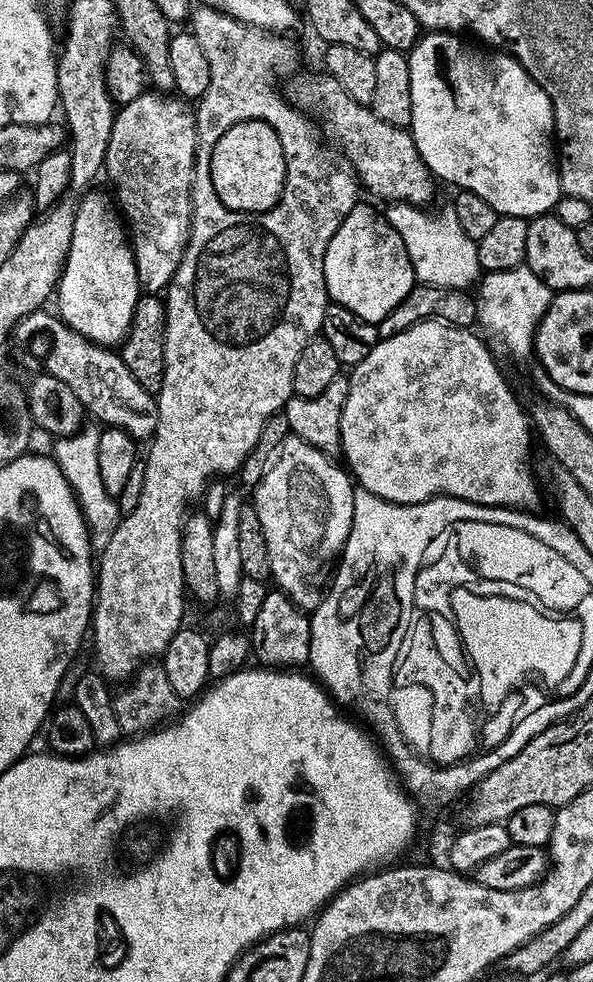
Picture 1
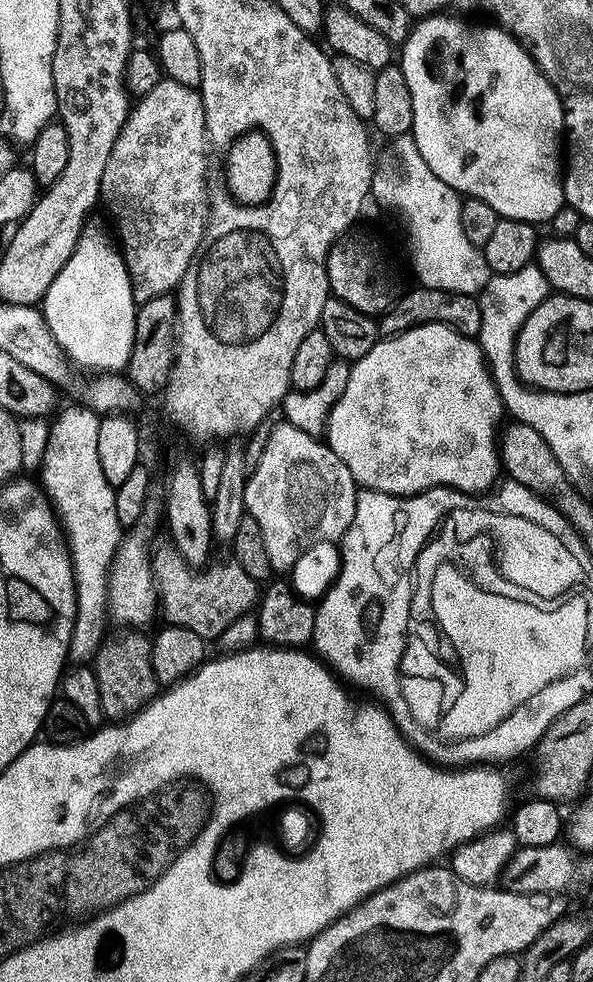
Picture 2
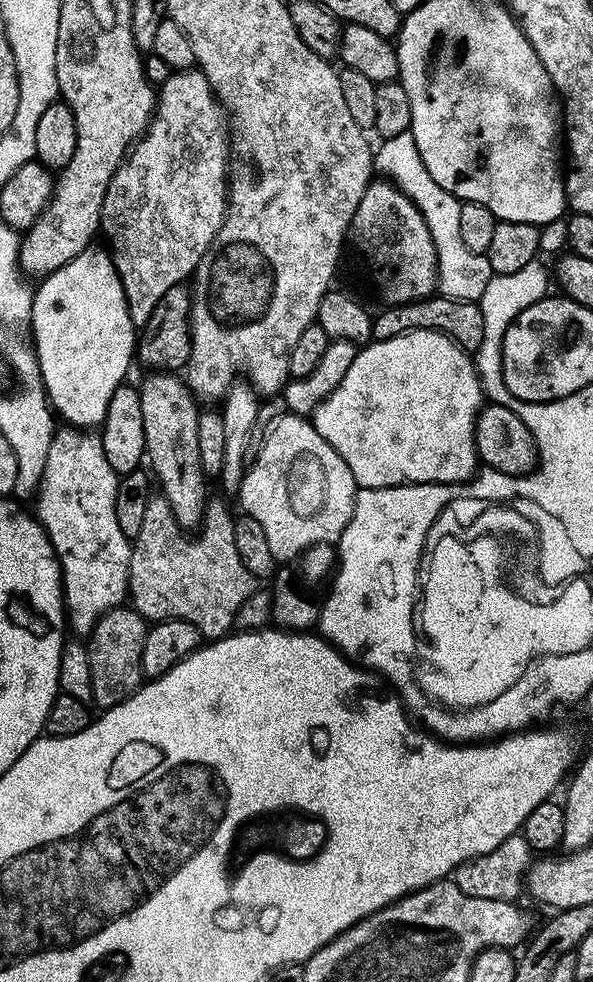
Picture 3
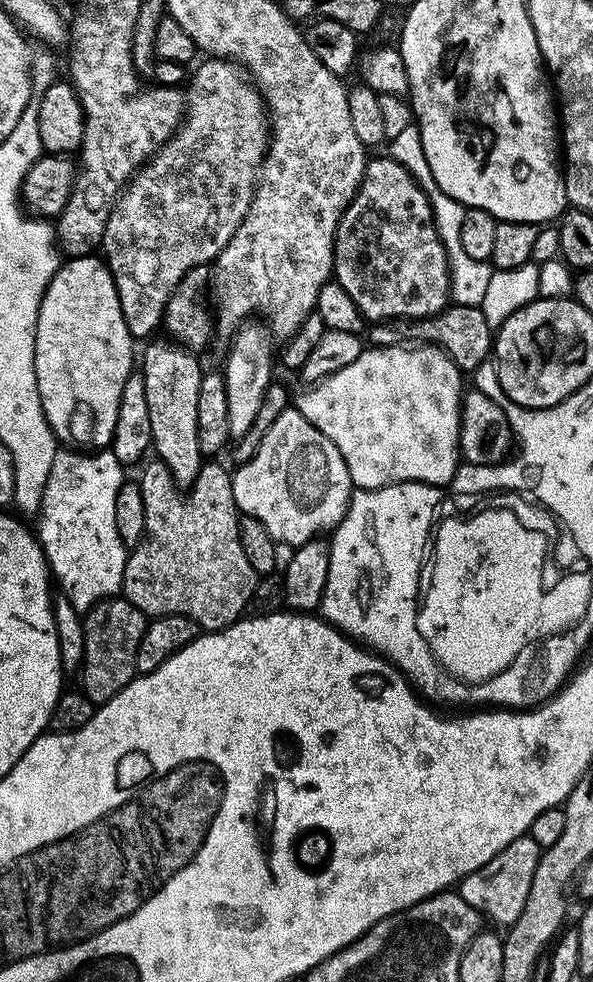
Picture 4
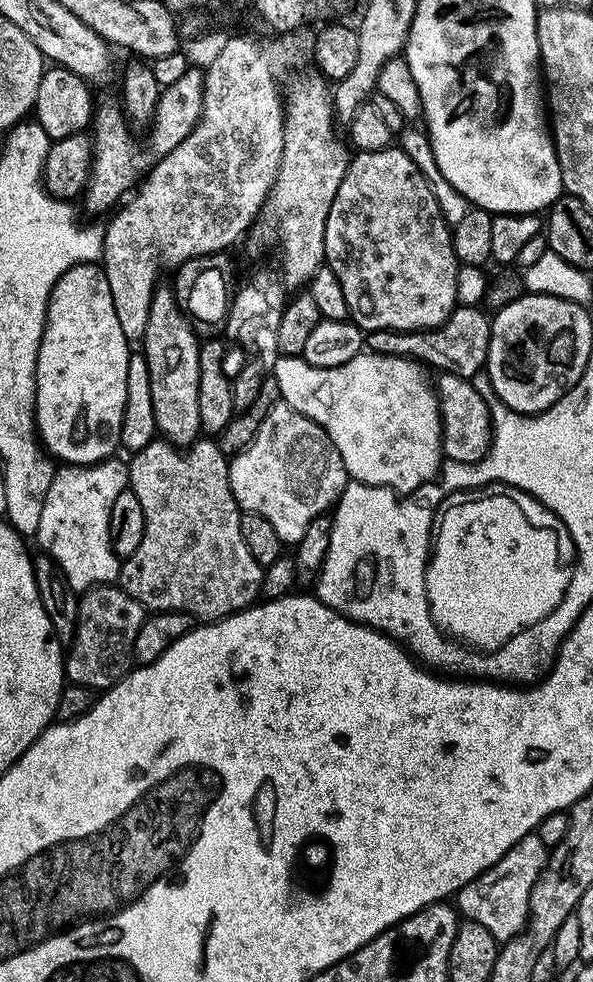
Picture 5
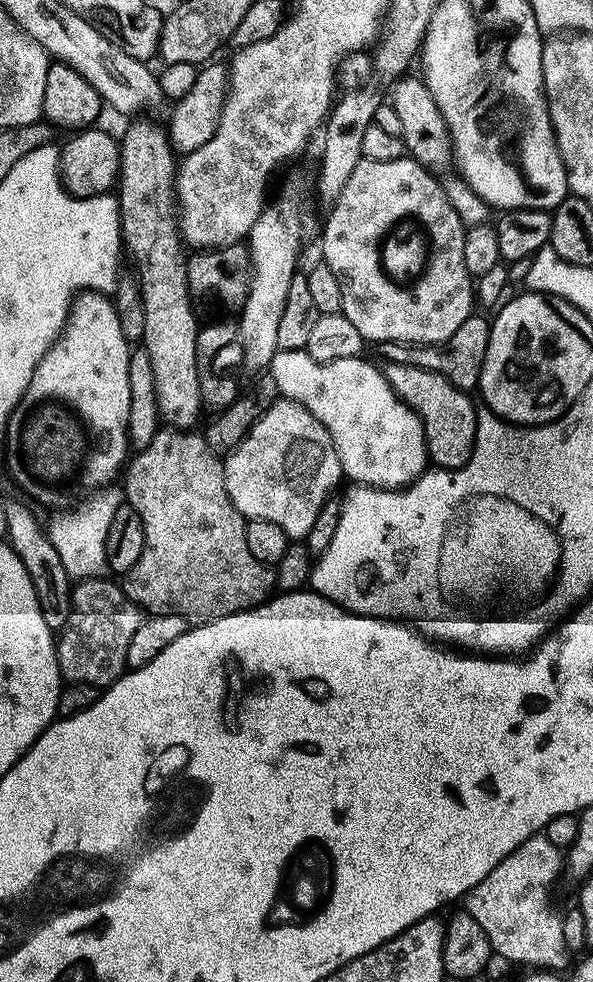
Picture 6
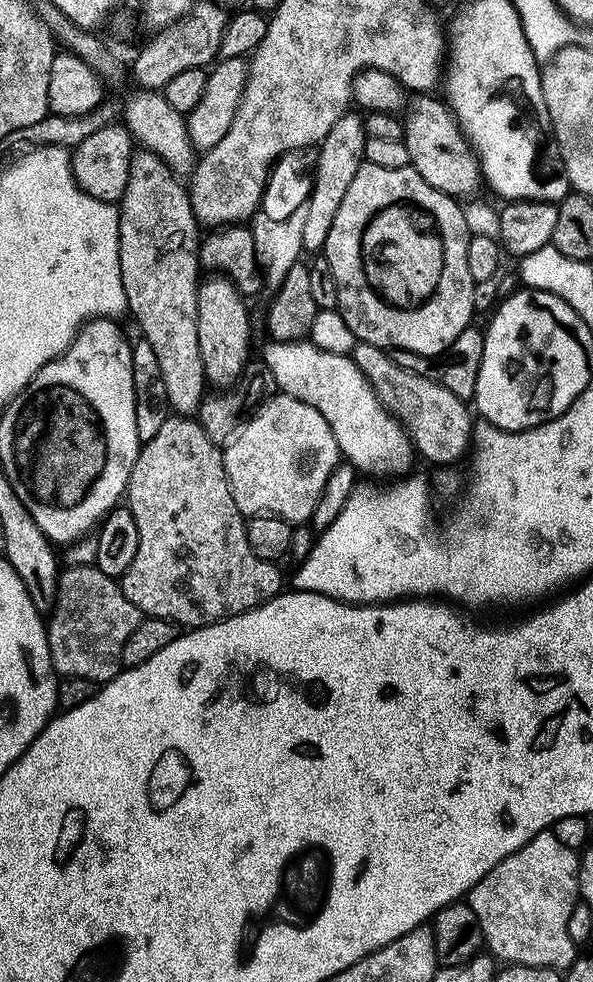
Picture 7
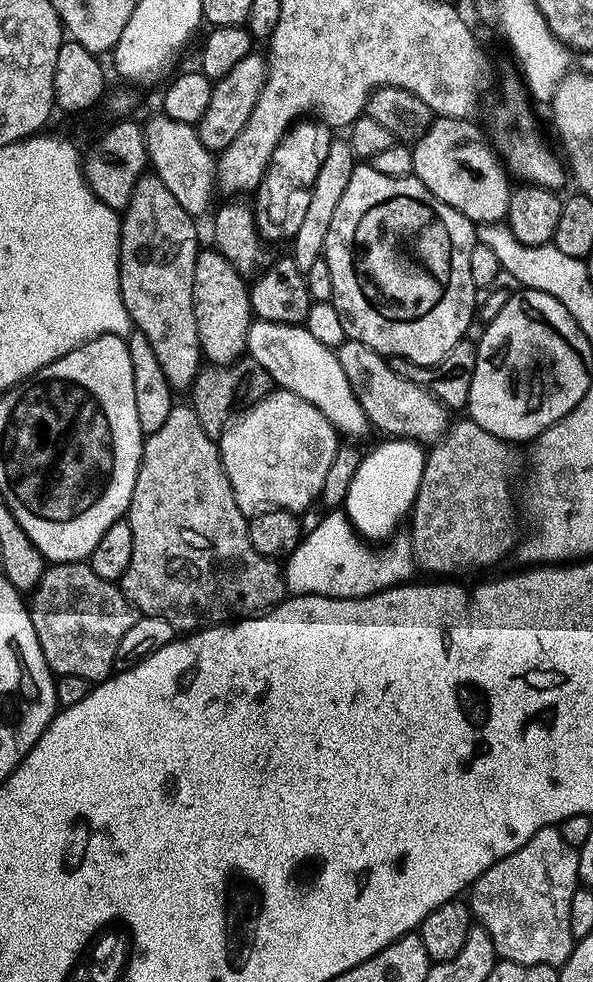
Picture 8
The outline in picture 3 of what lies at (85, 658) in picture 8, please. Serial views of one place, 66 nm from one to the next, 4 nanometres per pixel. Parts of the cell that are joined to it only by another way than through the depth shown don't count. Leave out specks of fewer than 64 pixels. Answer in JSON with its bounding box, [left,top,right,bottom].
[87,606,150,710]

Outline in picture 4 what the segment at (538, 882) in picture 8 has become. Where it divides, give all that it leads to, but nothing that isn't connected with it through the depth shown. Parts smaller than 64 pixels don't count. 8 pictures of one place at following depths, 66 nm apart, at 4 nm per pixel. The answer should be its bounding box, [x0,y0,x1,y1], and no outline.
[458,835,542,926]

